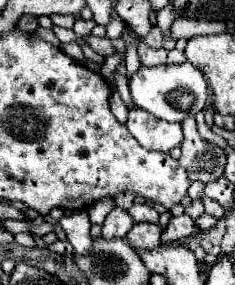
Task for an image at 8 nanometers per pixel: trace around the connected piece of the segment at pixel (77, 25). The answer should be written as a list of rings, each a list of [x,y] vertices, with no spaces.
[[[78,18],[74,23],[73,30],[77,35],[87,38],[95,26],[96,22],[94,20]]]

